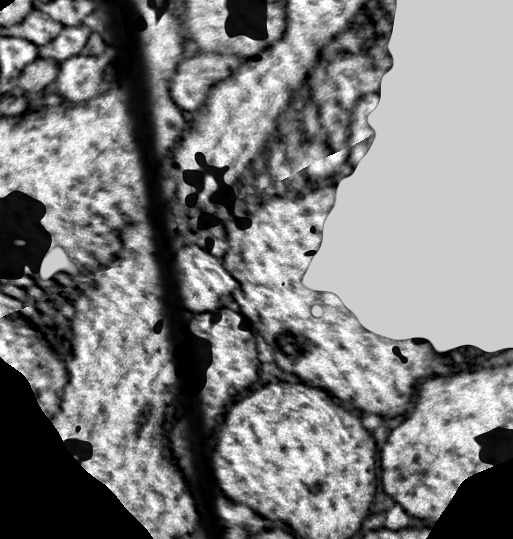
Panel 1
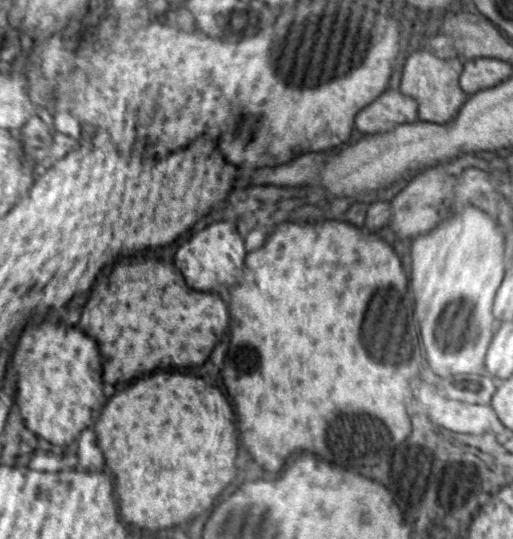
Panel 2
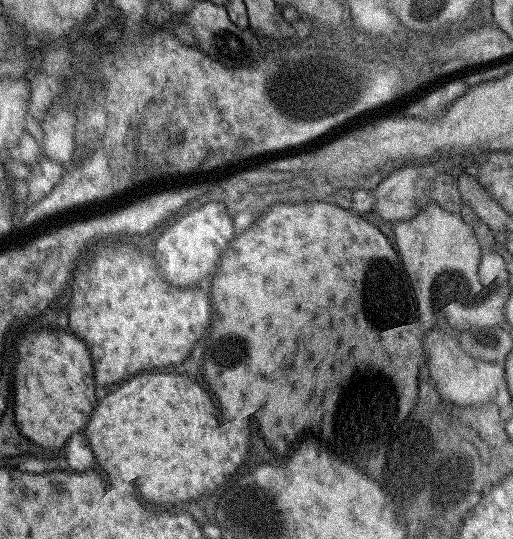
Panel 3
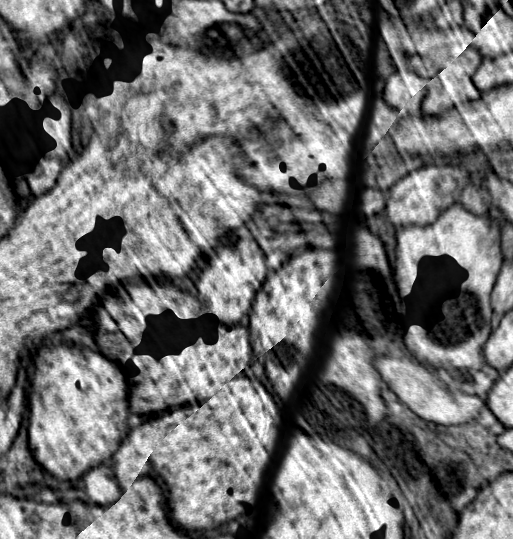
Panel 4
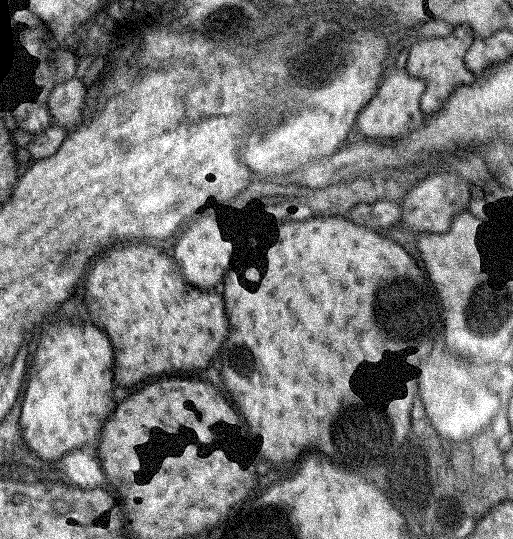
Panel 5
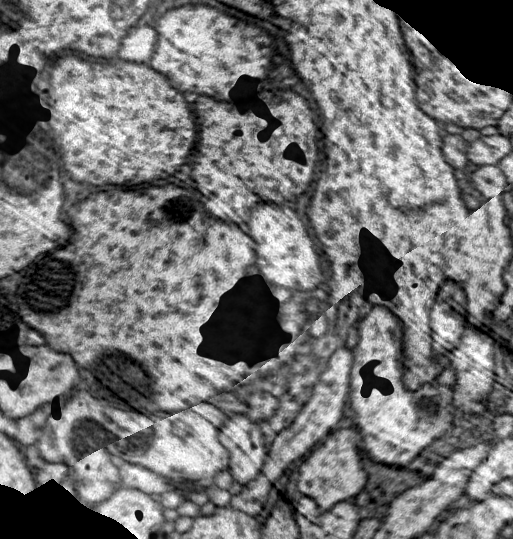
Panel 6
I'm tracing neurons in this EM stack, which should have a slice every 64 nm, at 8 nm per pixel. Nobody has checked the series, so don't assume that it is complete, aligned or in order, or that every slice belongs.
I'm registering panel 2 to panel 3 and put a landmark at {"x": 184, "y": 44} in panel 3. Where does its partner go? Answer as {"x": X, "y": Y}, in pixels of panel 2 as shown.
{"x": 179, "y": 32}

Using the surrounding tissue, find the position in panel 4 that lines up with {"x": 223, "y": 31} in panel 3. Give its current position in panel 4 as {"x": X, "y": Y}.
{"x": 219, "y": 23}

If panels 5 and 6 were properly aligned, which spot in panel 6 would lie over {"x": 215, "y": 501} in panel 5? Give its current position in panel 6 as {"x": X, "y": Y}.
{"x": 71, "y": 134}

